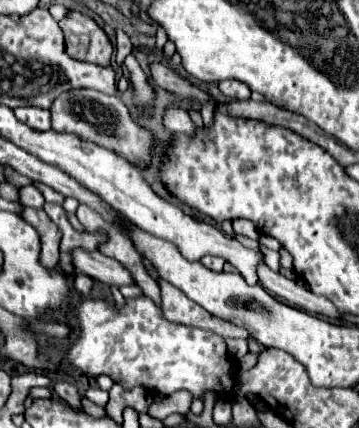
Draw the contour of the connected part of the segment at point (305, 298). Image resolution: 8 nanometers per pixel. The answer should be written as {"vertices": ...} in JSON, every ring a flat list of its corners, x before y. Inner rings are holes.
{"vertices":[[266,264,258,270,260,274,260,284,268,290,272,290,276,296,308,310,314,314,324,314,330,318,338,318,340,312,334,308,334,304,330,300,324,300,324,296,318,296,314,292,310,292,304,286,298,286,294,280,280,276,278,272,272,272]]}

